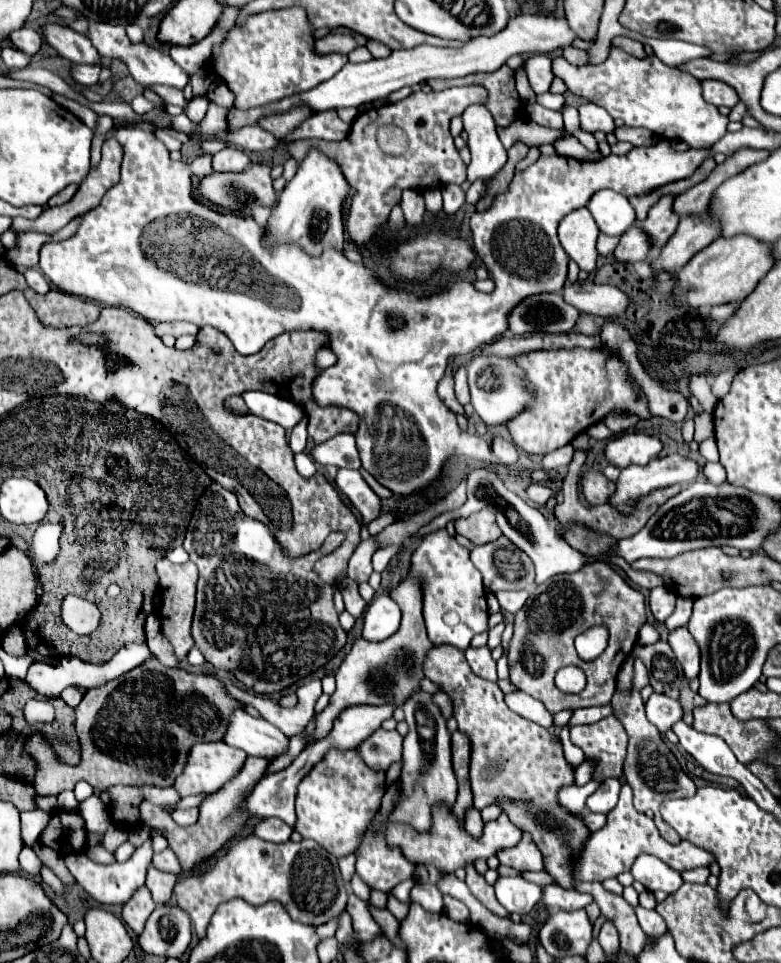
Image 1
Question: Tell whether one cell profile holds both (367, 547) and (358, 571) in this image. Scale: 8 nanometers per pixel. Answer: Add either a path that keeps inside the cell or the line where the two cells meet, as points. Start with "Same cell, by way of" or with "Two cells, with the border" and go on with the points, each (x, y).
Same cell, by way of (364, 559)

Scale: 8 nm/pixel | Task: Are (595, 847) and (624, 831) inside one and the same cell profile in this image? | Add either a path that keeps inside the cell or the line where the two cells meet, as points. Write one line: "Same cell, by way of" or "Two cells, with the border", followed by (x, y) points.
Same cell, by way of (610, 834)

